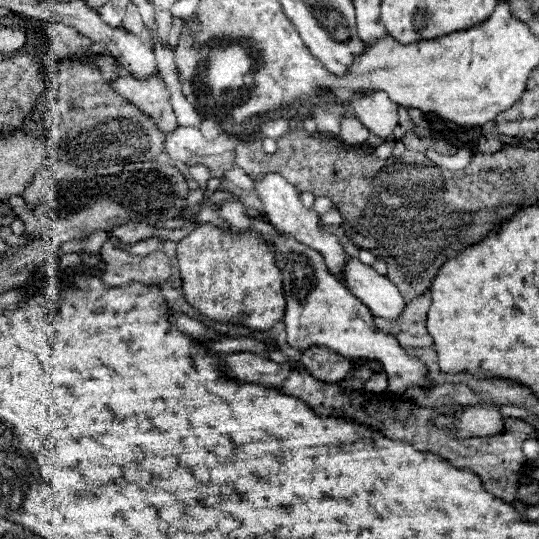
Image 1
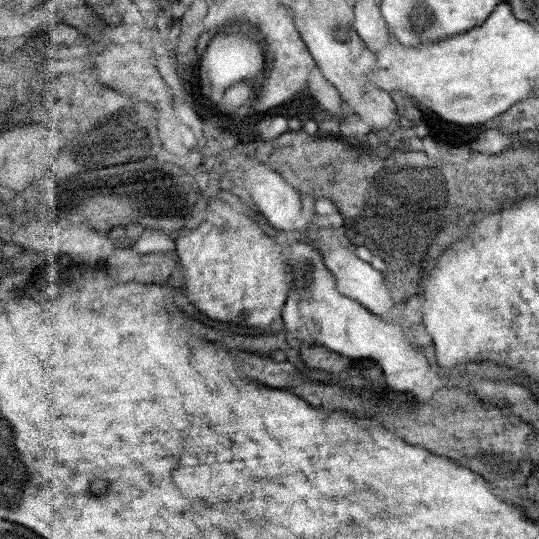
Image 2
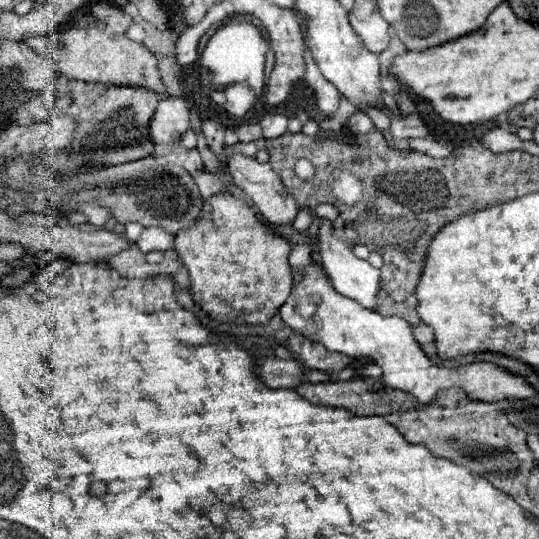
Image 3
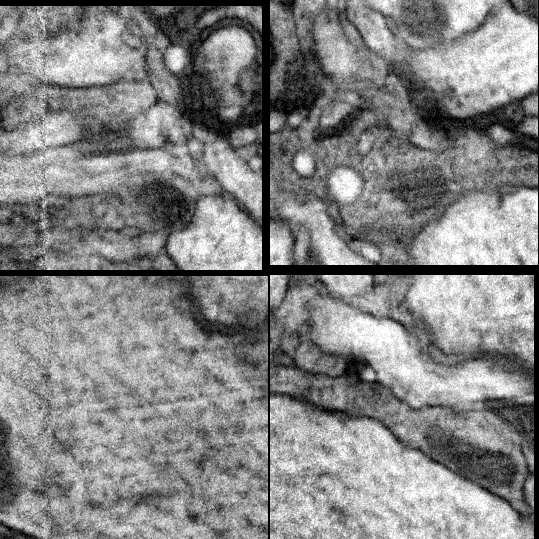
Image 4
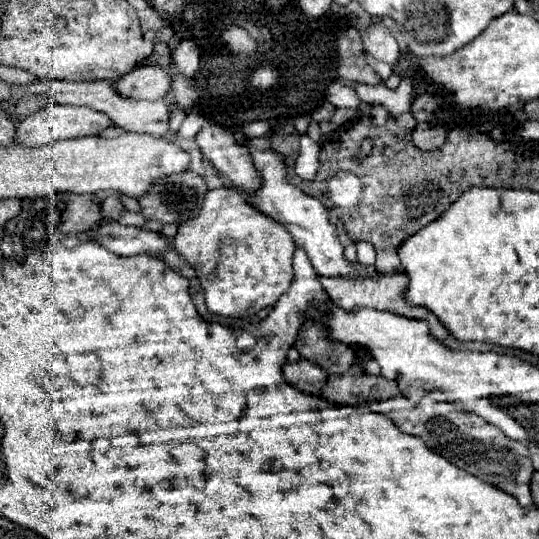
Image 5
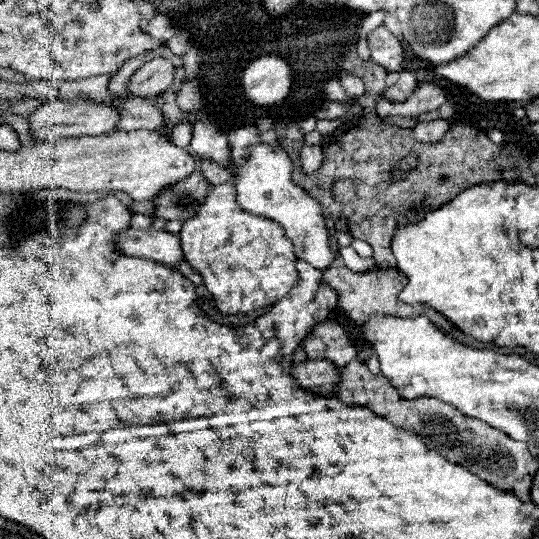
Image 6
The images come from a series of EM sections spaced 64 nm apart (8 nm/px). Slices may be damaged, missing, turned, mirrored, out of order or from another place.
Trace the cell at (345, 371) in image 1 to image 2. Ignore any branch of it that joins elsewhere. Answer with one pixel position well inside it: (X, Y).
(316, 357)

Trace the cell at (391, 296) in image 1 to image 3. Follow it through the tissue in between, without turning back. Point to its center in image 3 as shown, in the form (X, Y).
(356, 279)

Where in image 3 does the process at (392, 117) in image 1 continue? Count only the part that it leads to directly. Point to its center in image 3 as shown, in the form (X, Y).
(340, 56)

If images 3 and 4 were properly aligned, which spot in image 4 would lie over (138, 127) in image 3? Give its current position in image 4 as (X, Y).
(130, 132)

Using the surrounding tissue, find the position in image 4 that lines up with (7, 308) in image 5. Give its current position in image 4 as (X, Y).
(5, 314)

